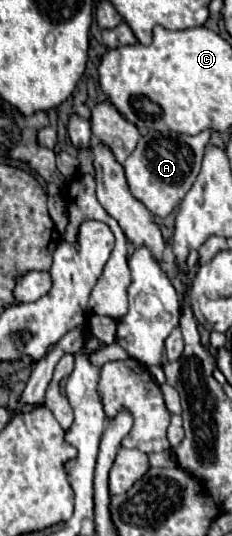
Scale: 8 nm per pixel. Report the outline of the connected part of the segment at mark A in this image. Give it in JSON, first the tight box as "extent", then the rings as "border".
{"extent":[123,129,211,217],"border":[[[209,129],[193,137],[159,131],[149,131],[145,137],[141,137],[135,151],[123,163],[133,197],[139,199],[153,215],[167,217],[187,195],[189,187],[195,183],[201,171],[201,161],[209,137],[211,137]]]}

